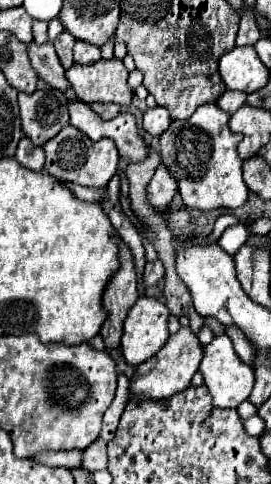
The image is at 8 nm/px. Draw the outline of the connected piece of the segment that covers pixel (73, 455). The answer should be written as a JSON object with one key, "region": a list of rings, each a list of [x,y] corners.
{"region":[[[69,450],[69,451],[46,451],[37,453],[35,461],[51,467],[70,468],[81,465],[83,451]]]}

